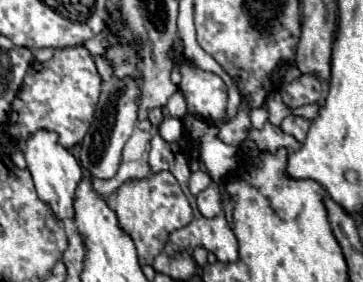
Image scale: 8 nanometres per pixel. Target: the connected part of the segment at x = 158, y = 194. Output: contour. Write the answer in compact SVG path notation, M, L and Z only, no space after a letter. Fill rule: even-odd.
M160 171L144 179L130 179L124 185L120 185L116 193L114 211L124 231L128 231L134 239L140 265L152 265L154 255L150 249L164 249L170 231L188 225L192 219L190 203L170 171Z

